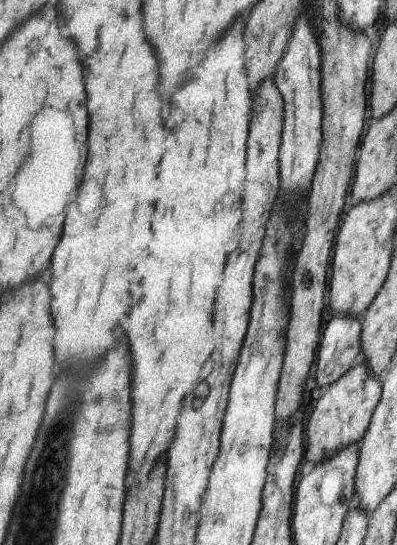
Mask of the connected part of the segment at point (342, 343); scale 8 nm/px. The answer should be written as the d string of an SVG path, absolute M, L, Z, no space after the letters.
M333 316L321 332L315 382L322 391L343 376L360 357L361 325L356 316Z

